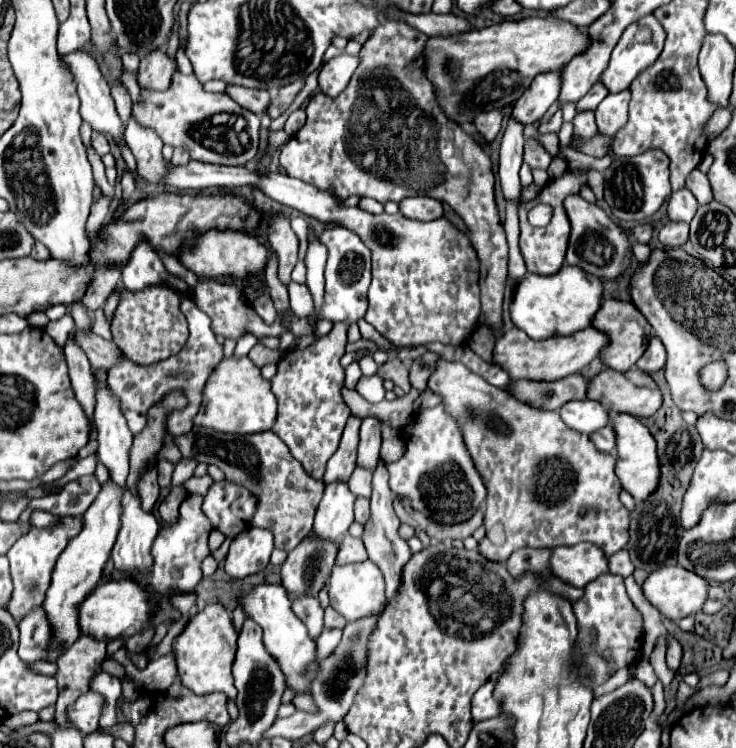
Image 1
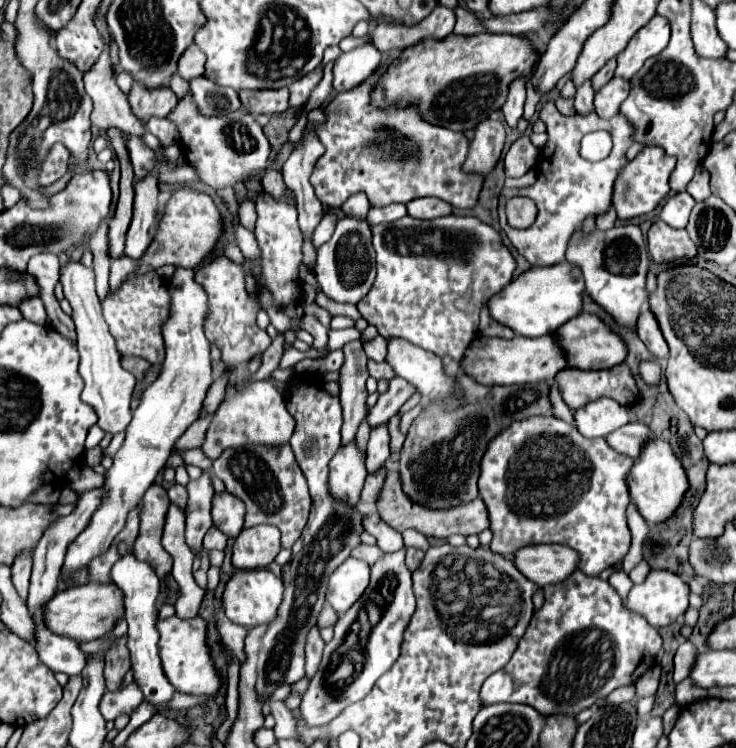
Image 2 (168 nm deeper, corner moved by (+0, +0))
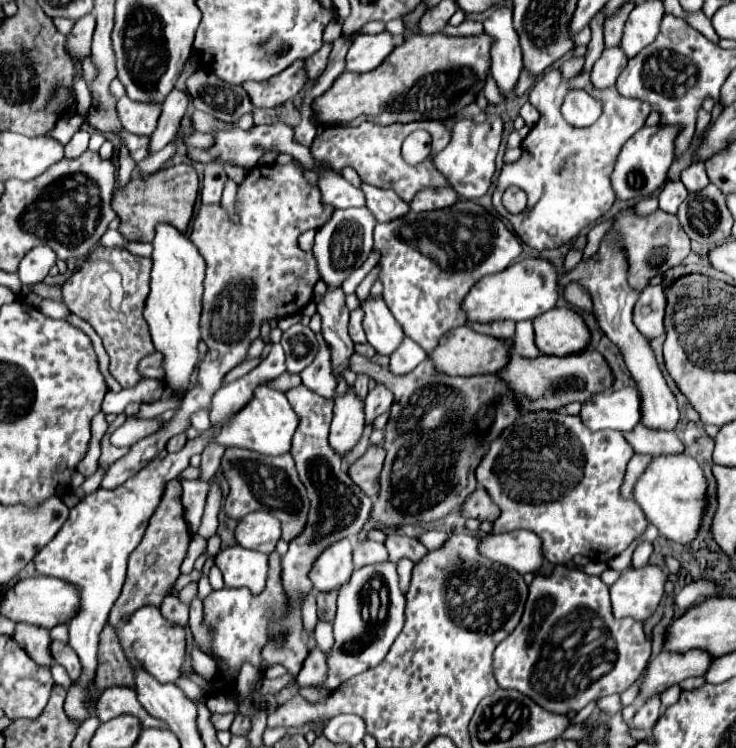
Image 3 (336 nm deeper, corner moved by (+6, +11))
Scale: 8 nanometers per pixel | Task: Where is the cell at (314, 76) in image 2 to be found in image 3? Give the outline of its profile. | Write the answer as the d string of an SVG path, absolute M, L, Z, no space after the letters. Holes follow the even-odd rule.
M324 43L320 51L316 51L312 57L306 59L306 71L308 71L308 77L314 81L320 77L320 73L326 69L326 63L328 63L328 55L332 51L332 45Z

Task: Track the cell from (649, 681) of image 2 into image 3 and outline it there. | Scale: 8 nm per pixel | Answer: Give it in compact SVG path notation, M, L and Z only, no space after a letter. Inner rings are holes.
M610 695L610 697L596 701L596 709L602 711L606 717L612 717L614 713L620 711L620 695Z

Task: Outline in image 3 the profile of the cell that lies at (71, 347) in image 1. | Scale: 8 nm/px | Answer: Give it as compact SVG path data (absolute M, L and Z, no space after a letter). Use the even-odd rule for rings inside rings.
M36 247L32 251L26 253L26 257L20 263L20 271L18 277L22 281L22 285L36 285L42 283L42 279L48 275L50 267L56 265L56 253L52 253L52 249L48 247Z

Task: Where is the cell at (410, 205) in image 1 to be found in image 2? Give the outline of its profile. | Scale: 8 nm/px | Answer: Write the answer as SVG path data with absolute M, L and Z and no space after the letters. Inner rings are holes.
M416 198L406 204L408 214L414 218L440 218L452 212L452 206L438 198Z

